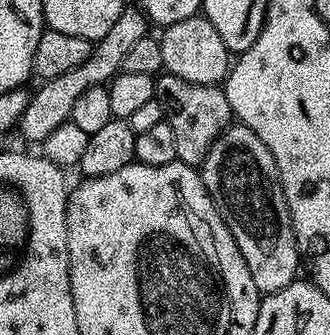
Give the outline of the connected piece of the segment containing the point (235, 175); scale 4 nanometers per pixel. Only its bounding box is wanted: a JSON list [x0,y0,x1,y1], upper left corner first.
[202,123,302,294]

